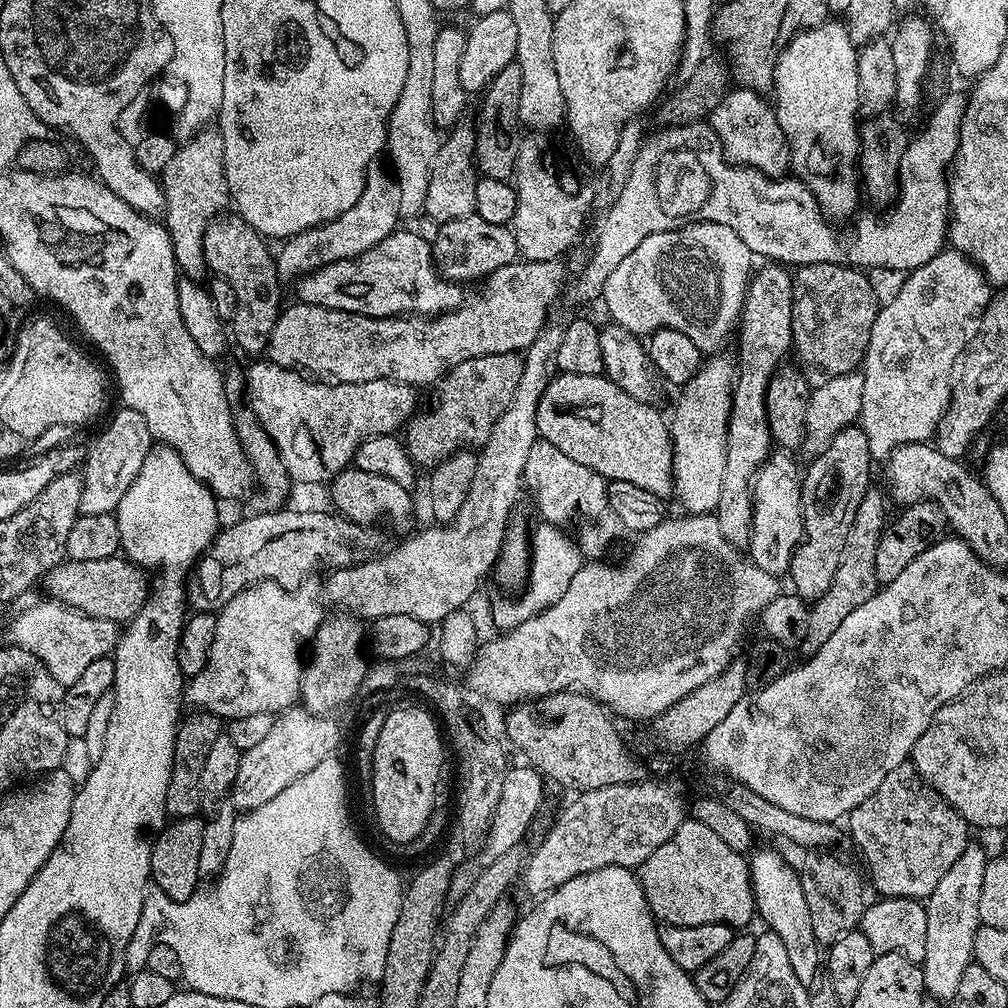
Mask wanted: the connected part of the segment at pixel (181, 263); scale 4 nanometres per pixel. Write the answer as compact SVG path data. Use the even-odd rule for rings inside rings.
M212 126L201 128L194 136L189 136L176 149L174 158L162 173L164 190L164 210L162 223L172 240L172 249L177 269L187 279L197 282L205 278L204 235L206 226L215 216L221 215L229 207L228 183L224 173L224 143L222 134Z

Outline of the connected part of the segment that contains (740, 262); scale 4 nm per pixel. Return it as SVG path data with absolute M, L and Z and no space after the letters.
M693 222L673 232L659 232L650 234L650 238L642 238L638 247L630 250L625 260L614 269L614 274L606 278L602 301L612 315L611 323L624 327L636 337L647 338L660 328L669 328L678 330L678 334L686 334L701 354L716 354L737 327L748 293L748 282L754 272L752 263L751 250L738 234L734 234L734 230L730 230L730 226Z

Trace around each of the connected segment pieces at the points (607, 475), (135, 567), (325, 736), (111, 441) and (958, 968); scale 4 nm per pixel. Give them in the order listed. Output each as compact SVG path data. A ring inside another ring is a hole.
M560 372L546 386L538 402L536 430L539 439L558 446L566 458L574 458L578 466L586 466L603 476L605 481L634 482L642 490L661 498L673 495L672 479L672 434L667 419L663 420L651 403L632 397L606 375L570 374Z
M123 555L78 562L65 558L44 576L42 588L47 595L67 608L78 610L90 618L106 618L117 622L132 620L150 595L150 576L145 569Z
M293 706L273 719L266 738L258 746L250 746L240 757L238 774L232 783L230 803L237 813L243 814L270 802L282 794L290 782L302 778L306 770L314 770L318 762L333 755L340 744L340 728L331 715L318 716L303 706Z
M121 407L120 413L101 430L96 441L89 446L82 460L82 496L80 511L83 514L115 513L118 502L122 502L122 494L130 488L130 482L138 476L142 462L154 447L150 430L146 426L146 418L138 414L138 410Z
M969 846L946 870L942 882L934 886L934 890L926 897L926 958L922 965L924 974L924 991L931 999L937 1002L951 1001L954 990L958 990L958 981L962 979L966 966L973 963L974 938L976 931L981 928L980 915L978 914L978 898L982 898L982 874L986 874L989 857L975 846Z

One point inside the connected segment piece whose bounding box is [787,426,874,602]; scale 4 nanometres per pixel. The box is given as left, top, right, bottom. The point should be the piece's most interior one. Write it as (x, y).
(831, 489)

